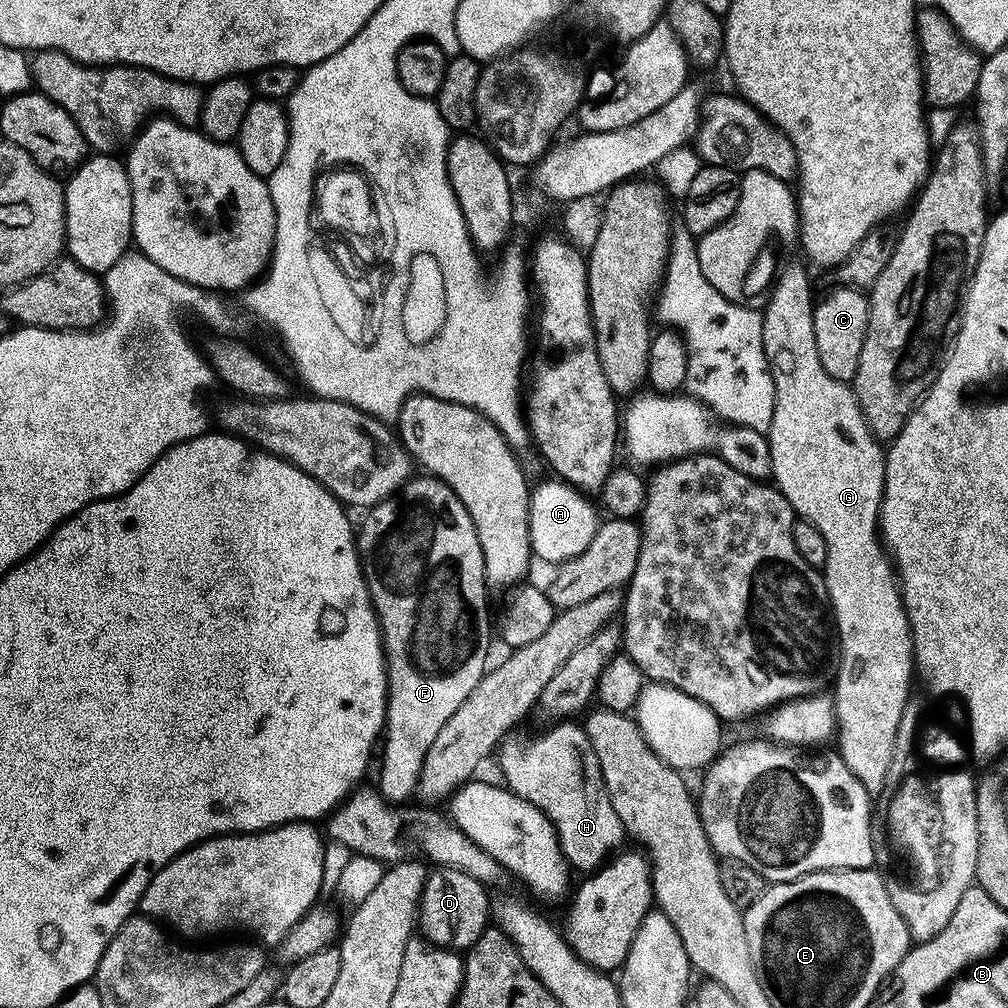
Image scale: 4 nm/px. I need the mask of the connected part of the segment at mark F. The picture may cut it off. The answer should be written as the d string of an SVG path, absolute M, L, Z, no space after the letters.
M431 474L413 475L396 495L367 509L365 516L368 517L358 524L356 551L360 554L360 568L364 571L364 581L372 599L372 609L376 611L376 621L380 624L380 636L384 640L384 666L388 670L388 709L384 715L384 731L382 733L384 757L380 760L378 791L390 805L400 806L403 805L403 800L414 796L416 783L420 780L422 762L426 758L430 746L434 746L434 738L438 738L438 734L442 731L442 726L446 726L450 714L454 714L454 710L458 710L458 706L462 706L462 702L466 702L466 698L470 698L474 686L478 686L478 682L484 677L486 669L489 667L488 647L492 644L492 636L494 640L494 620L488 617L490 585L484 575L484 555L474 522L470 518L466 506L462 506L458 494L454 494L454 490L450 490L450 486L446 486L446 482L442 482L438 477Z

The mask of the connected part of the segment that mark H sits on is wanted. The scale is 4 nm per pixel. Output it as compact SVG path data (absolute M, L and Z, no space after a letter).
M576 722L553 723L556 725L541 736L527 736L526 733L520 732L521 730L513 731L500 741L498 757L500 756L500 772L505 780L503 783L508 791L542 810L542 814L546 814L548 821L556 827L556 837L560 839L560 848L564 852L565 860L575 871L577 868L578 871L584 872L580 874L591 874L623 845L620 843L626 840L626 833L611 805L591 740L579 723L572 723Z

